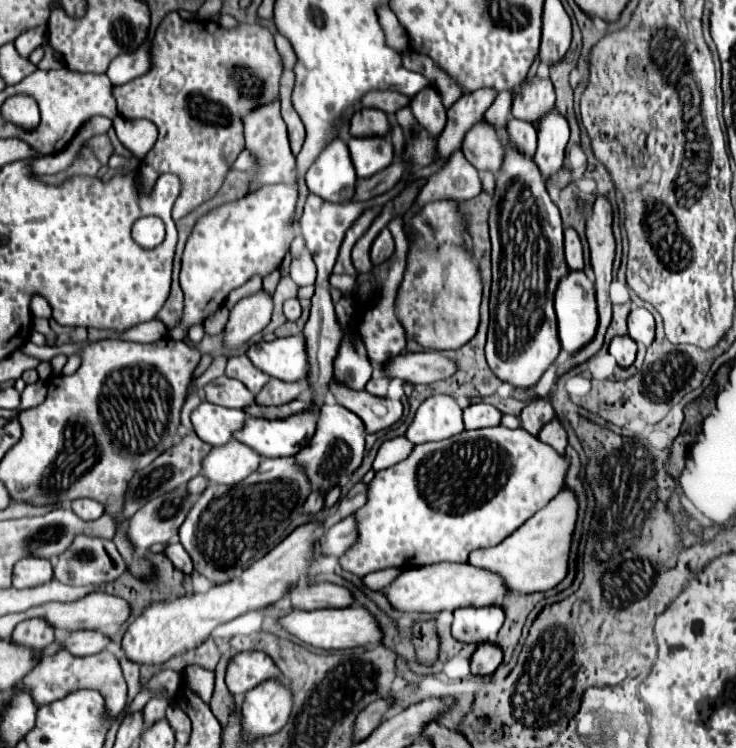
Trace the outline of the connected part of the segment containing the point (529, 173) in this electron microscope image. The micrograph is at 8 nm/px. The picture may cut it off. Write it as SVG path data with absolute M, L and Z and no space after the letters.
M501 130L505 158L497 170L493 204L489 210L491 230L491 322L487 334L487 362L493 374L517 388L533 386L561 352L553 296L569 268L563 256L563 230L553 230L543 196L545 178L531 156L519 152Z

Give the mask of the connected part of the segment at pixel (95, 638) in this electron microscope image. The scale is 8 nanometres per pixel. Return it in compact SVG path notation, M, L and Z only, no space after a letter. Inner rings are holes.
M79 630L79 632L69 632L59 642L61 642L63 650L67 650L73 656L87 656L87 654L95 654L95 652L103 650L109 644L109 638L101 632Z

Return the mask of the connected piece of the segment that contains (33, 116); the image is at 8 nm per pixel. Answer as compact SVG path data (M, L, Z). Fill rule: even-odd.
M23 94L7 98L5 104L1 106L1 116L7 122L11 122L11 124L15 124L27 132L33 132L41 122L39 108L37 108L35 100L29 96L23 96Z

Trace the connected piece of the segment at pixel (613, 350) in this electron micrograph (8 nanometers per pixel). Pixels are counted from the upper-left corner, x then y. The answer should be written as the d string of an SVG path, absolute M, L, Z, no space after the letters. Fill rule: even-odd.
M617 336L609 344L609 354L617 360L621 368L629 368L635 362L637 344L629 336Z

